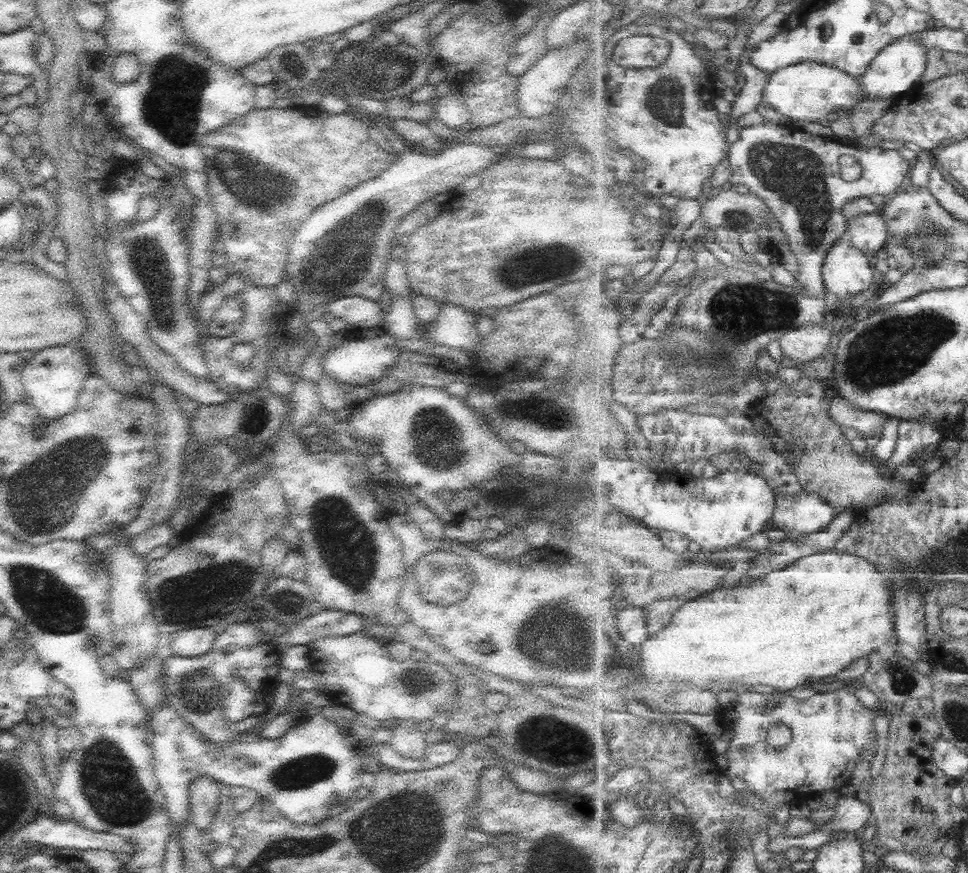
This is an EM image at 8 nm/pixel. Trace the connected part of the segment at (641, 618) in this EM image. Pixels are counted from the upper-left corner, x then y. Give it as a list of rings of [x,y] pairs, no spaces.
[[[625,606],[616,615],[616,627],[627,642],[636,647],[643,644],[650,637],[646,612],[644,607]]]

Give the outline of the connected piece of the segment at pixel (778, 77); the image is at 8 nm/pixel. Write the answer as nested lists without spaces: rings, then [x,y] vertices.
[[[805,61],[770,74],[763,100],[793,123],[798,120],[817,122],[826,117],[831,118],[838,110],[851,112],[866,100],[866,94],[861,88],[859,77],[847,74],[847,71],[839,70],[839,67]]]

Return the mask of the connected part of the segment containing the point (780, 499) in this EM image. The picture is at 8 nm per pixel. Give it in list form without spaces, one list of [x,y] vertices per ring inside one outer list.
[[[802,490],[799,494],[779,494],[776,498],[776,509],[772,518],[775,529],[783,530],[790,536],[808,535],[825,530],[837,512],[820,494]]]

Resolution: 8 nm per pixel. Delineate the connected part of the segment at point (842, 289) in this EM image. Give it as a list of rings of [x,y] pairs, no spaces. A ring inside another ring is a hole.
[[[847,233],[831,249],[830,256],[823,265],[825,290],[836,295],[840,301],[869,290],[875,283],[873,274],[875,272],[869,264],[867,254],[851,244]]]

